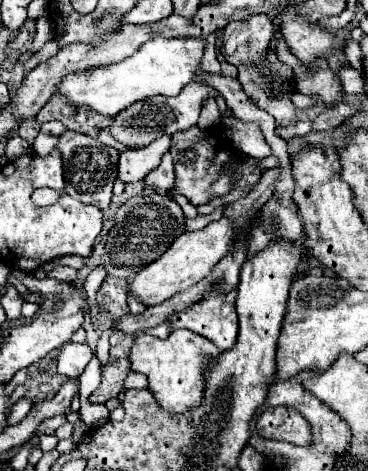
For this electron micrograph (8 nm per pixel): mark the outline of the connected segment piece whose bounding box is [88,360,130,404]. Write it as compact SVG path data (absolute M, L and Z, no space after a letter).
M116 360L110 362L106 368L102 368L102 384L98 390L94 390L88 398L92 404L106 404L110 398L114 398L124 384L124 378L130 372L130 360Z

